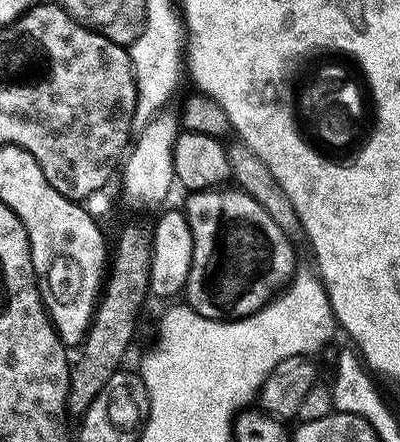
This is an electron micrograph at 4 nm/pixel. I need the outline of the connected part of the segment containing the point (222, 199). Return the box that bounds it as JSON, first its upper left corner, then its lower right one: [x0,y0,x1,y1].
[183,190,298,321]

